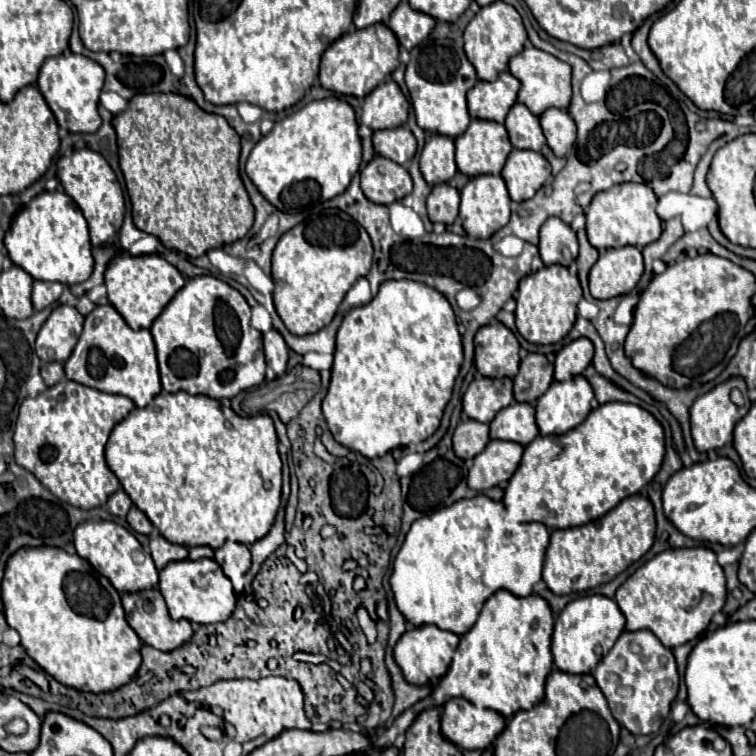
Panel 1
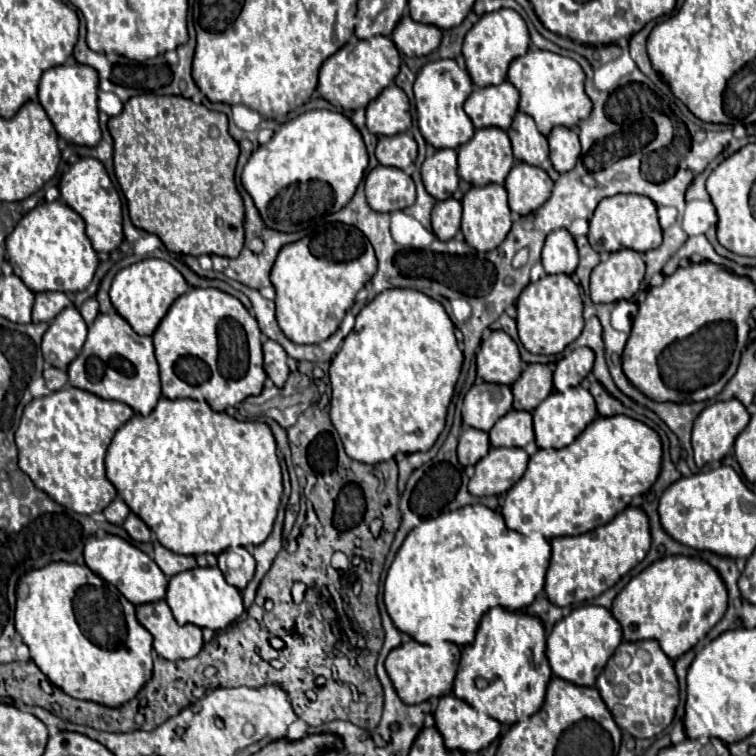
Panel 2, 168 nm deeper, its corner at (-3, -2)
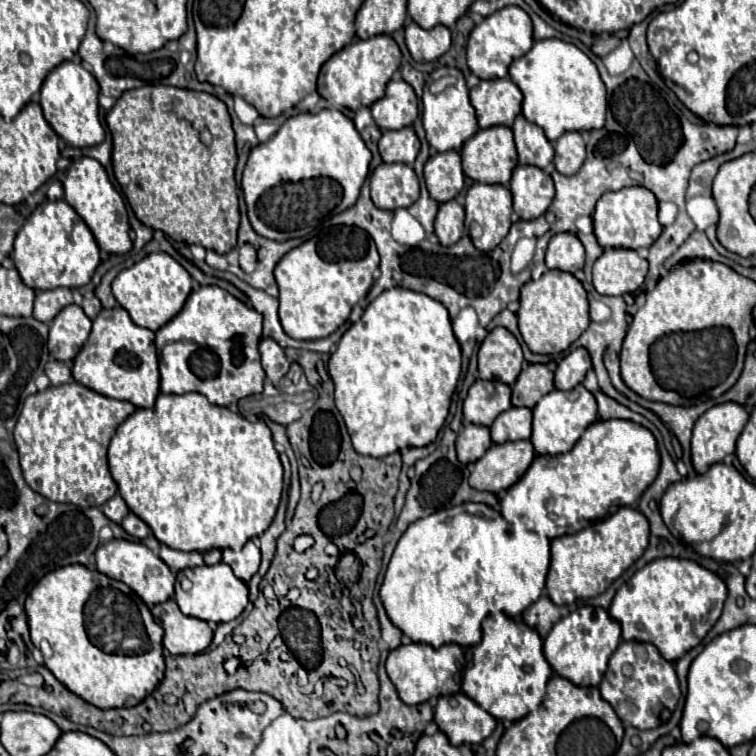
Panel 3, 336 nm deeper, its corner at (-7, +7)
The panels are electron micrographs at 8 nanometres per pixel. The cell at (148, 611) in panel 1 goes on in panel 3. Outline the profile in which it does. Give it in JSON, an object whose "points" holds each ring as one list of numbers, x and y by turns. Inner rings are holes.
{"points":[[174,599,152,607,154,621,164,629,164,647,170,655,196,655,212,643,212,629,206,621,186,617]]}

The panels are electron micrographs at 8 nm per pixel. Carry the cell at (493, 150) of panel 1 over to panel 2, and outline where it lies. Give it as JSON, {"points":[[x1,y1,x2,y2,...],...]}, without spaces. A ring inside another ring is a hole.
{"points":[[480,128,474,132,474,136,458,148,458,174,466,182,474,186,484,186,484,184,504,184,510,168,514,164,514,154,508,134,500,128]]}

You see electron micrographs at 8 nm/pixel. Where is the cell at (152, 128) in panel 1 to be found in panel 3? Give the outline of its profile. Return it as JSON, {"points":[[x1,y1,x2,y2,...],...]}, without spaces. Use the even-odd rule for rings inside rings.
{"points":[[144,85,120,95,106,115,106,125,112,133,112,167,136,217,150,229,160,229,168,237,198,243,216,253,228,253,236,245,240,223,238,195,234,181,236,145,230,115,226,105,214,95,188,91,168,85],[202,131,212,135,210,143,202,141]]}

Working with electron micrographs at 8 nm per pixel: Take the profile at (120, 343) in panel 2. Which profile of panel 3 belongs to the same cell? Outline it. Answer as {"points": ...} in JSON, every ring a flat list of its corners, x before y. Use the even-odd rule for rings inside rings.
{"points":[[122,307,102,309,92,323,86,345,74,359,72,375,80,385,100,395,130,401,134,407,152,407,160,393,154,331,136,325]]}

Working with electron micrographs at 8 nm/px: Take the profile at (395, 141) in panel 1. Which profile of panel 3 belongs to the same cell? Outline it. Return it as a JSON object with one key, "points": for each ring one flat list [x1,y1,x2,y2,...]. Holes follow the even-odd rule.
{"points":[[404,127,398,131,384,131,378,149,386,163,412,165,420,151,420,141,412,127]]}

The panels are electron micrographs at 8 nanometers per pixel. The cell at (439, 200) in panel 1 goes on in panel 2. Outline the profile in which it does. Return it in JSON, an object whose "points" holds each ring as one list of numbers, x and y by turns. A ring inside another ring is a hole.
{"points":[[456,198,438,200,432,208,432,230,438,240,450,240,460,230,462,204]]}

